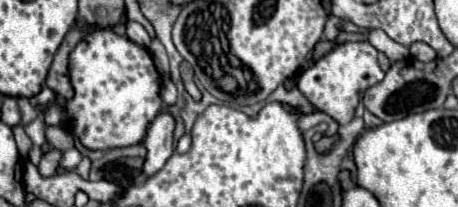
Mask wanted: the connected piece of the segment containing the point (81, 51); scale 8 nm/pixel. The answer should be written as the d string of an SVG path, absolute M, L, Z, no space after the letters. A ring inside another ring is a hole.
M97 30L87 34L77 48L71 52L69 62L69 74L71 84L75 88L75 96L67 102L69 116L73 118L73 124L69 126L71 132L75 132L83 146L89 150L111 150L111 148L123 148L139 144L147 132L147 126L153 122L157 112L161 110L161 78L155 70L153 58L147 48L131 42L125 36L119 36L111 30Z

